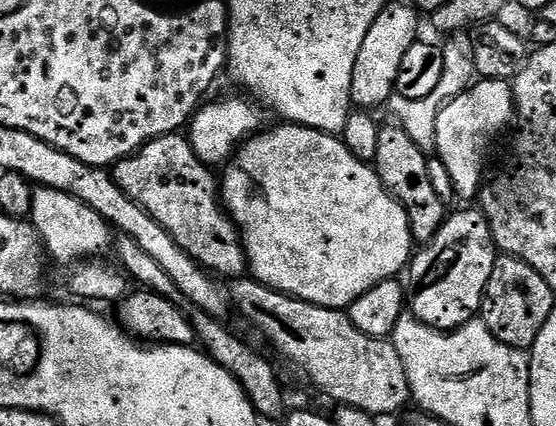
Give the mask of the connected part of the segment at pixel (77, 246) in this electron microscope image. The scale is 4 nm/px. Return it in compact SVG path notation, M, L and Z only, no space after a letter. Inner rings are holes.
M36 187L32 192L32 214L30 222L40 237L40 242L47 254L52 255L60 263L75 264L89 257L100 257L104 250L109 250L114 239L113 228L106 220L98 217L94 209L82 205L74 197L62 193L58 189Z

